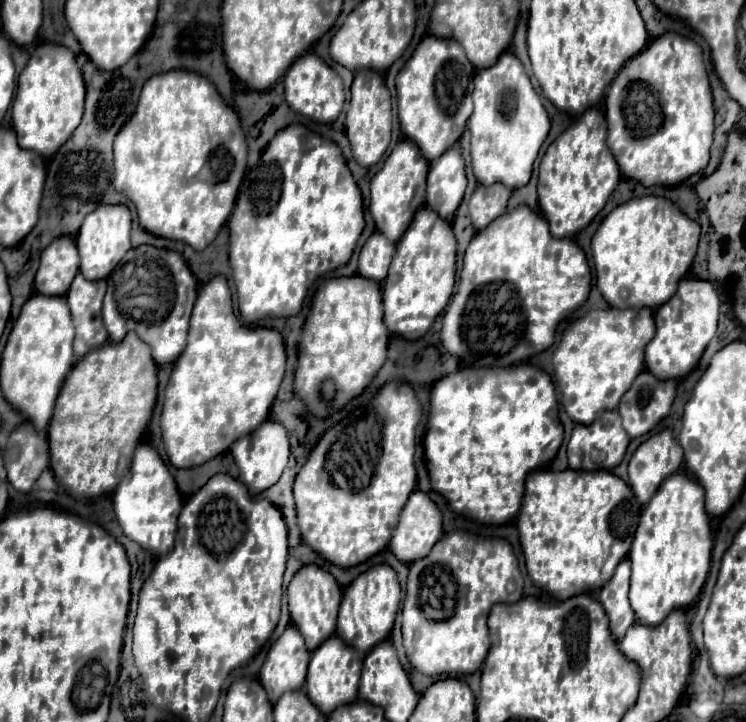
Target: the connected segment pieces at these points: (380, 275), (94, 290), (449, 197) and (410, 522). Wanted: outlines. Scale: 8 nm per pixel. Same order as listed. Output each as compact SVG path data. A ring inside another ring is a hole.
M375 232L361 250L359 276L373 282L383 282L387 278L387 270L393 254L395 254L395 246L387 244L387 240L383 240L379 232Z
M81 274L75 276L69 292L67 304L75 324L75 342L73 352L77 358L83 358L87 352L103 346L109 336L101 320L101 306L105 296L105 282L89 282Z
M455 144L447 156L439 156L439 160L429 166L427 208L437 212L443 220L451 220L463 200L465 188L465 162L459 146Z
M413 492L399 516L389 550L399 562L411 564L431 552L441 538L441 512L423 492Z

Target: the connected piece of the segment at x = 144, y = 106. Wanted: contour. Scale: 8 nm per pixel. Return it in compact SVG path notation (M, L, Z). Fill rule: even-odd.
M173 70L147 80L135 116L131 116L131 120L123 126L123 132L115 136L113 150L115 150L113 186L117 192L125 194L135 204L139 226L145 232L185 242L195 252L201 252L215 240L237 200L237 190L247 168L245 166L247 142L235 110L225 104L225 100L219 96L215 86L207 78L193 72ZM219 148L225 148L227 156L231 156L231 172L227 172L223 180L219 180L219 176L215 176L215 172L211 172L209 166L211 156Z

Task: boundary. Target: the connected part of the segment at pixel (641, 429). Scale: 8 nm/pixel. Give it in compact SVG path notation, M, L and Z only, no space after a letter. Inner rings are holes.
M641 372L617 408L629 438L633 440L651 432L663 418L669 416L673 400L675 380L661 382L651 372Z

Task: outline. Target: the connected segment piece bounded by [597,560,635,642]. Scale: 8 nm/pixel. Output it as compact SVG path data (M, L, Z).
M623 560L617 566L613 578L601 588L601 592L597 596L611 620L609 630L617 642L621 642L625 632L635 624L635 612L631 610L629 598L627 598L629 576L631 576L629 560Z

